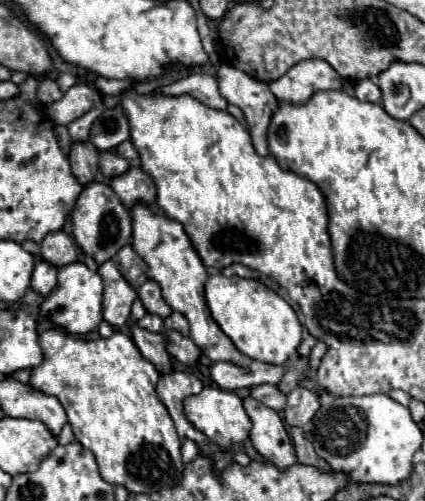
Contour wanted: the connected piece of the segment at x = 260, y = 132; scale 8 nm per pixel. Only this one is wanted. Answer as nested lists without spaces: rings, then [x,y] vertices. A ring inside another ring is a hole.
[[[221,64],[217,68],[217,82],[219,82],[219,92],[221,96],[229,102],[229,104],[235,104],[243,110],[245,114],[245,120],[247,120],[247,126],[249,126],[249,132],[251,132],[251,138],[253,138],[253,146],[255,150],[261,154],[261,156],[267,156],[269,150],[267,150],[267,128],[269,128],[269,122],[271,122],[271,116],[273,112],[277,110],[279,102],[277,98],[273,96],[273,92],[269,90],[269,86],[265,82],[259,82],[259,80],[253,80],[249,74],[229,66],[229,64]]]

